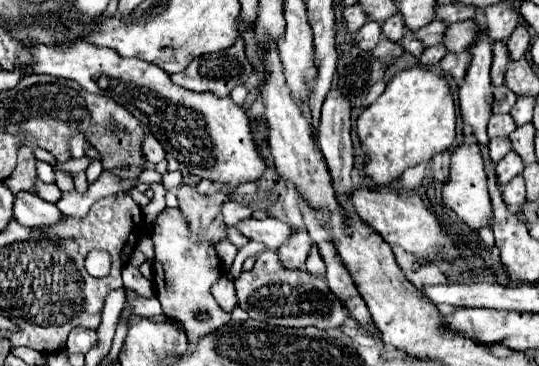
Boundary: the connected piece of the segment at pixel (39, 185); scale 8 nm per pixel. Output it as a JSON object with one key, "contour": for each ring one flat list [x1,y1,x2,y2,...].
{"contour":[[40,180,36,182,36,190,38,190,40,198,44,198,46,202,52,202,52,204,56,204,58,196,62,196,62,192,60,192,60,188,56,184,44,184]]}

